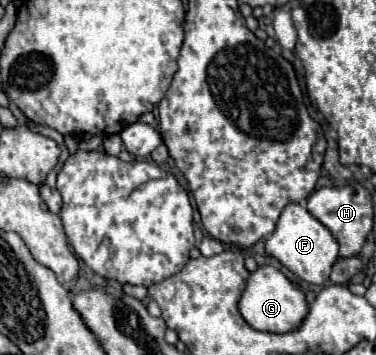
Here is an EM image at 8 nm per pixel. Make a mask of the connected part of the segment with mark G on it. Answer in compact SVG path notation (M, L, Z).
M262 265L250 273L250 277L240 293L238 309L244 317L244 321L258 331L288 333L302 323L302 319L308 313L308 303L306 303L304 295L276 267Z

